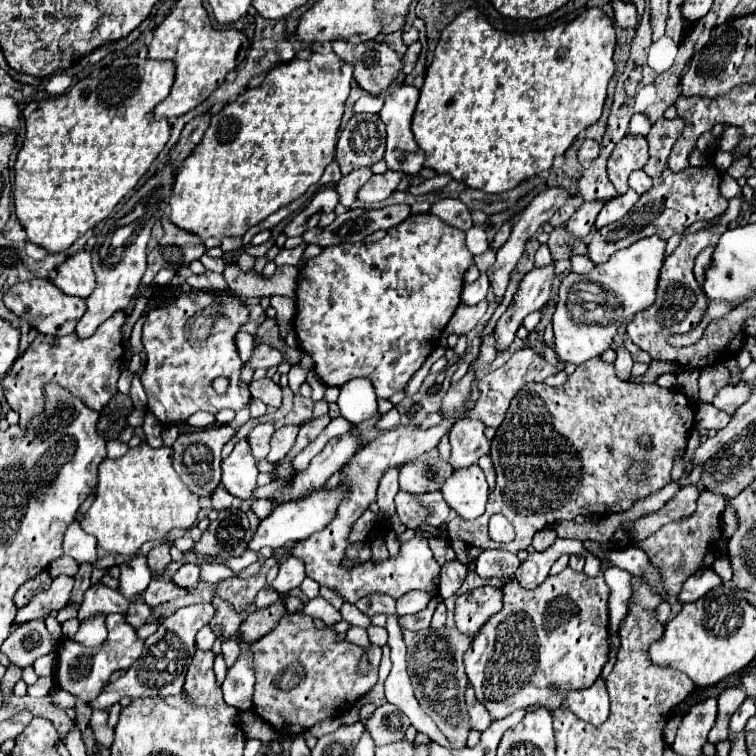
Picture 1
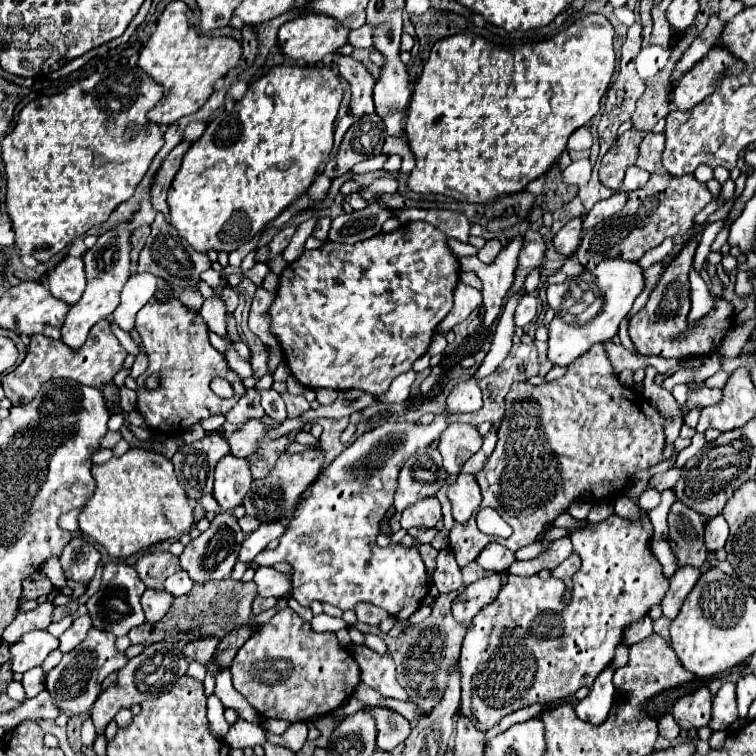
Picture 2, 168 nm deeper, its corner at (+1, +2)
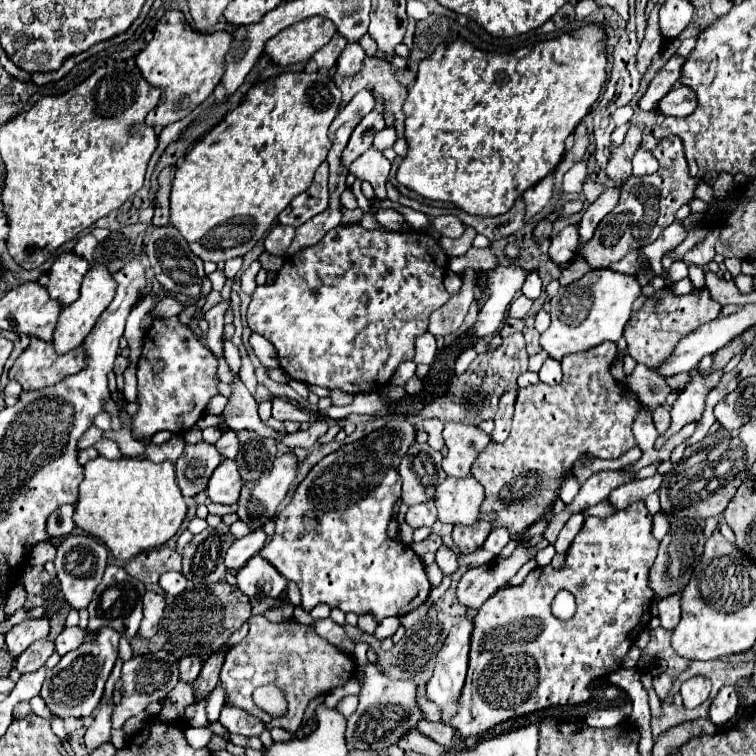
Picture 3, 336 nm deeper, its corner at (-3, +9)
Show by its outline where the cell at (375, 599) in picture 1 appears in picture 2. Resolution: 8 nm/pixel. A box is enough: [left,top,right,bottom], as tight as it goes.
[354,604,388,626]

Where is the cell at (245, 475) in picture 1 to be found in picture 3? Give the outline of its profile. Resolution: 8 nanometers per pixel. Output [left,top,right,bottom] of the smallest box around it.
[206,459,244,505]

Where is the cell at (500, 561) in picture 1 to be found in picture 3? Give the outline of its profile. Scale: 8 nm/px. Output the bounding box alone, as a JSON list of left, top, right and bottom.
[484,529,510,555]

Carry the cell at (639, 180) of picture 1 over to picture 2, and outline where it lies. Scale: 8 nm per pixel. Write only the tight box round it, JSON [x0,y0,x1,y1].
[624,166,648,192]

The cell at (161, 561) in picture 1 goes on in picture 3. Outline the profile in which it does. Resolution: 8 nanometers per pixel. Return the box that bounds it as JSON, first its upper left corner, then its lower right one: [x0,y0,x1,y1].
[124,547,182,583]

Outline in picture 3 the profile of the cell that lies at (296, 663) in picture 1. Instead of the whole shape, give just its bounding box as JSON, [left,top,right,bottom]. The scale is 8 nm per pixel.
[220,615,356,733]

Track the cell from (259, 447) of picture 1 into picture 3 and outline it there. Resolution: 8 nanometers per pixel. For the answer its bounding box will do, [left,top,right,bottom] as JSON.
[216,431,240,459]

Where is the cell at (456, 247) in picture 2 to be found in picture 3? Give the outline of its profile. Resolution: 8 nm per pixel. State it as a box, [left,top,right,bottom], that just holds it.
[430,215,464,239]

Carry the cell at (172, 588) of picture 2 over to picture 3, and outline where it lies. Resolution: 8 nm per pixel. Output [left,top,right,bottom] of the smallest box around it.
[158,571,188,595]

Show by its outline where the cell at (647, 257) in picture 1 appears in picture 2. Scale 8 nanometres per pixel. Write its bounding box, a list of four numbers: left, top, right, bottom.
[546,260,644,366]

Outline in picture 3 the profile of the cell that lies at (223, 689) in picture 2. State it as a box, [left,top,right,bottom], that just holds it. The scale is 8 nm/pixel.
[208,685,224,721]

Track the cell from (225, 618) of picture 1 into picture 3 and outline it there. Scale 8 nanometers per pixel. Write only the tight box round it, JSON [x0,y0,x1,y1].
[180,657,202,683]

